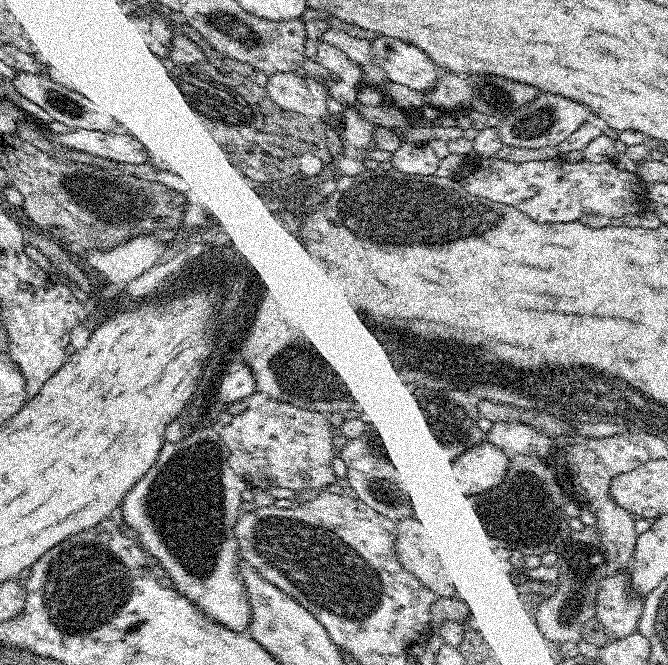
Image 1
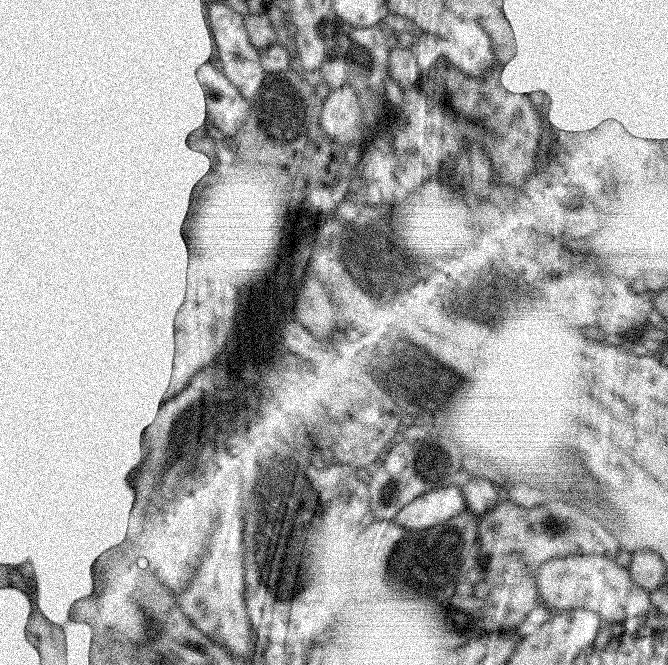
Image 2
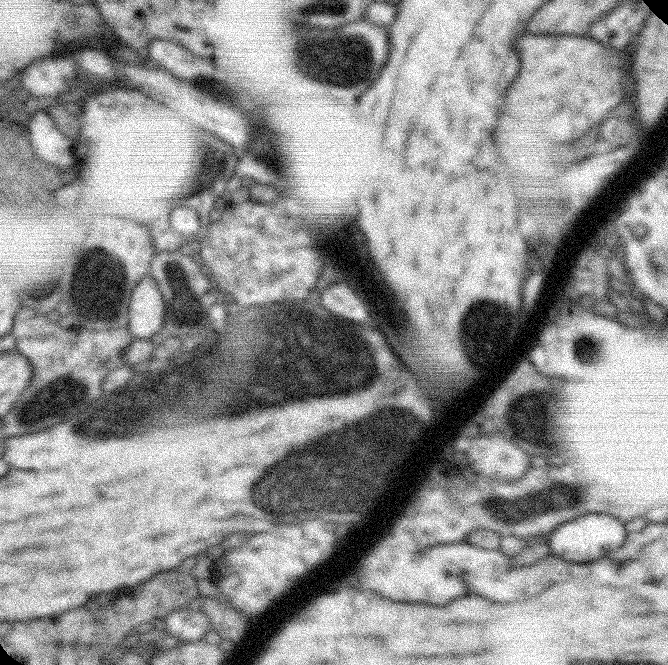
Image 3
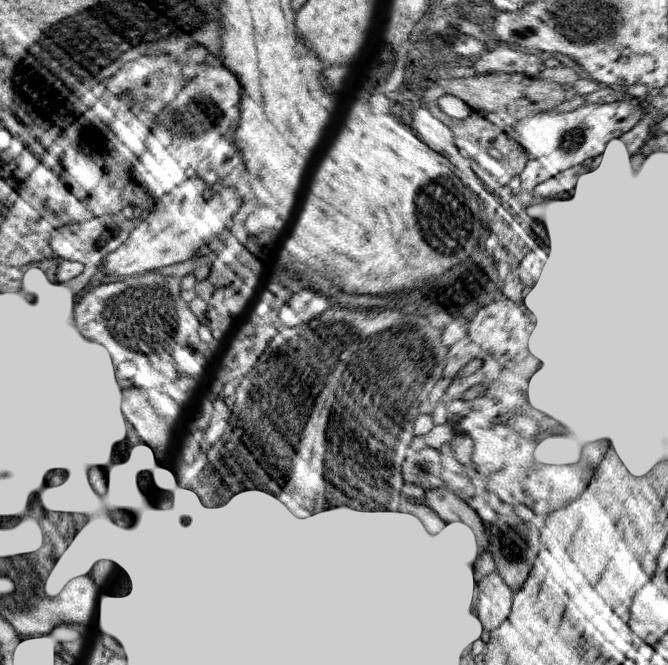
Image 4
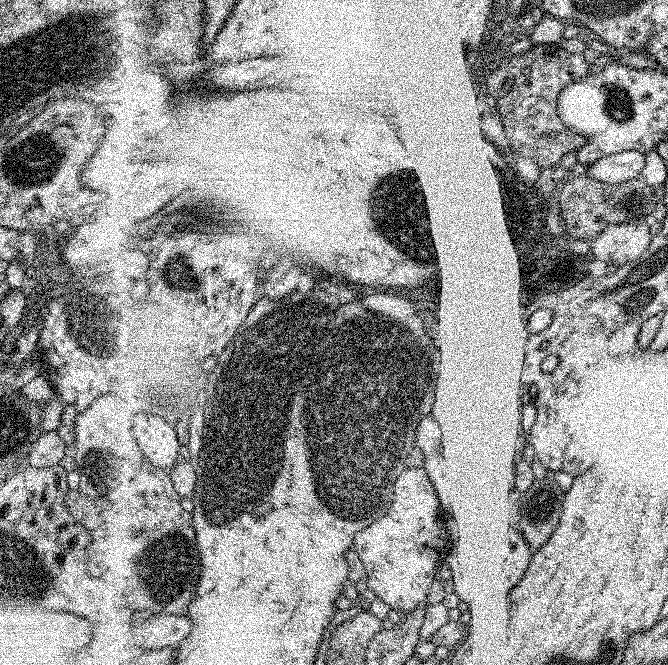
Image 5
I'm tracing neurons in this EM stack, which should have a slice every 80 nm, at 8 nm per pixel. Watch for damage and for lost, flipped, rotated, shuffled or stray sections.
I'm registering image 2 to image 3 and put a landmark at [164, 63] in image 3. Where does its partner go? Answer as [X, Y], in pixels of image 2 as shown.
[193, 582]

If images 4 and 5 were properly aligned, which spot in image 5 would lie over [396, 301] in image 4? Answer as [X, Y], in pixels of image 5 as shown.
[367, 282]

